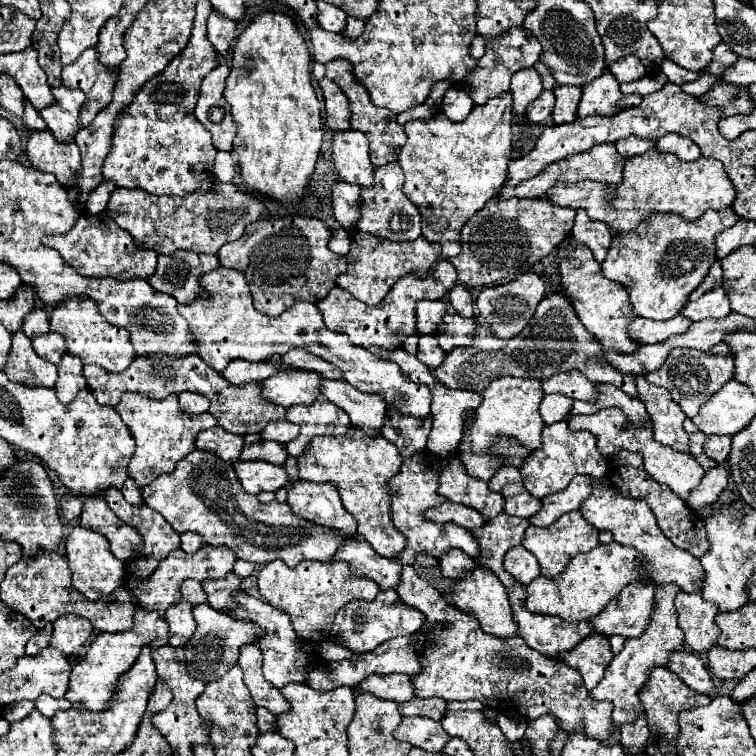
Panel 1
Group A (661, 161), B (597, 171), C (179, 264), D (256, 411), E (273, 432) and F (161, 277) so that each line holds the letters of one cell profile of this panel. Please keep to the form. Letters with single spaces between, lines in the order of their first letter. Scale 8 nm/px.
A
B
C F
D
E

